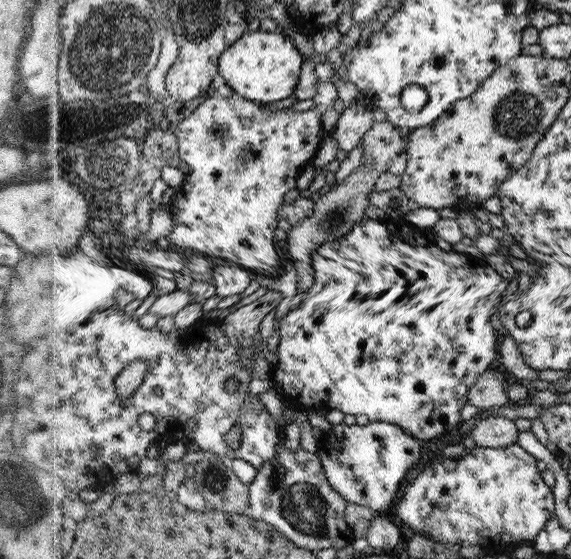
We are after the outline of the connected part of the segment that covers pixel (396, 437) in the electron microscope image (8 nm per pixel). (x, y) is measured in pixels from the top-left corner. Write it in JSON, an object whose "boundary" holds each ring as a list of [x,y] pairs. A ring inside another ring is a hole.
{"boundary":[[[369,422],[363,426],[341,423],[325,431],[318,441],[317,455],[333,488],[348,502],[371,508],[378,514],[383,514],[383,509],[397,497],[407,471],[421,455],[416,437],[393,423]]]}

